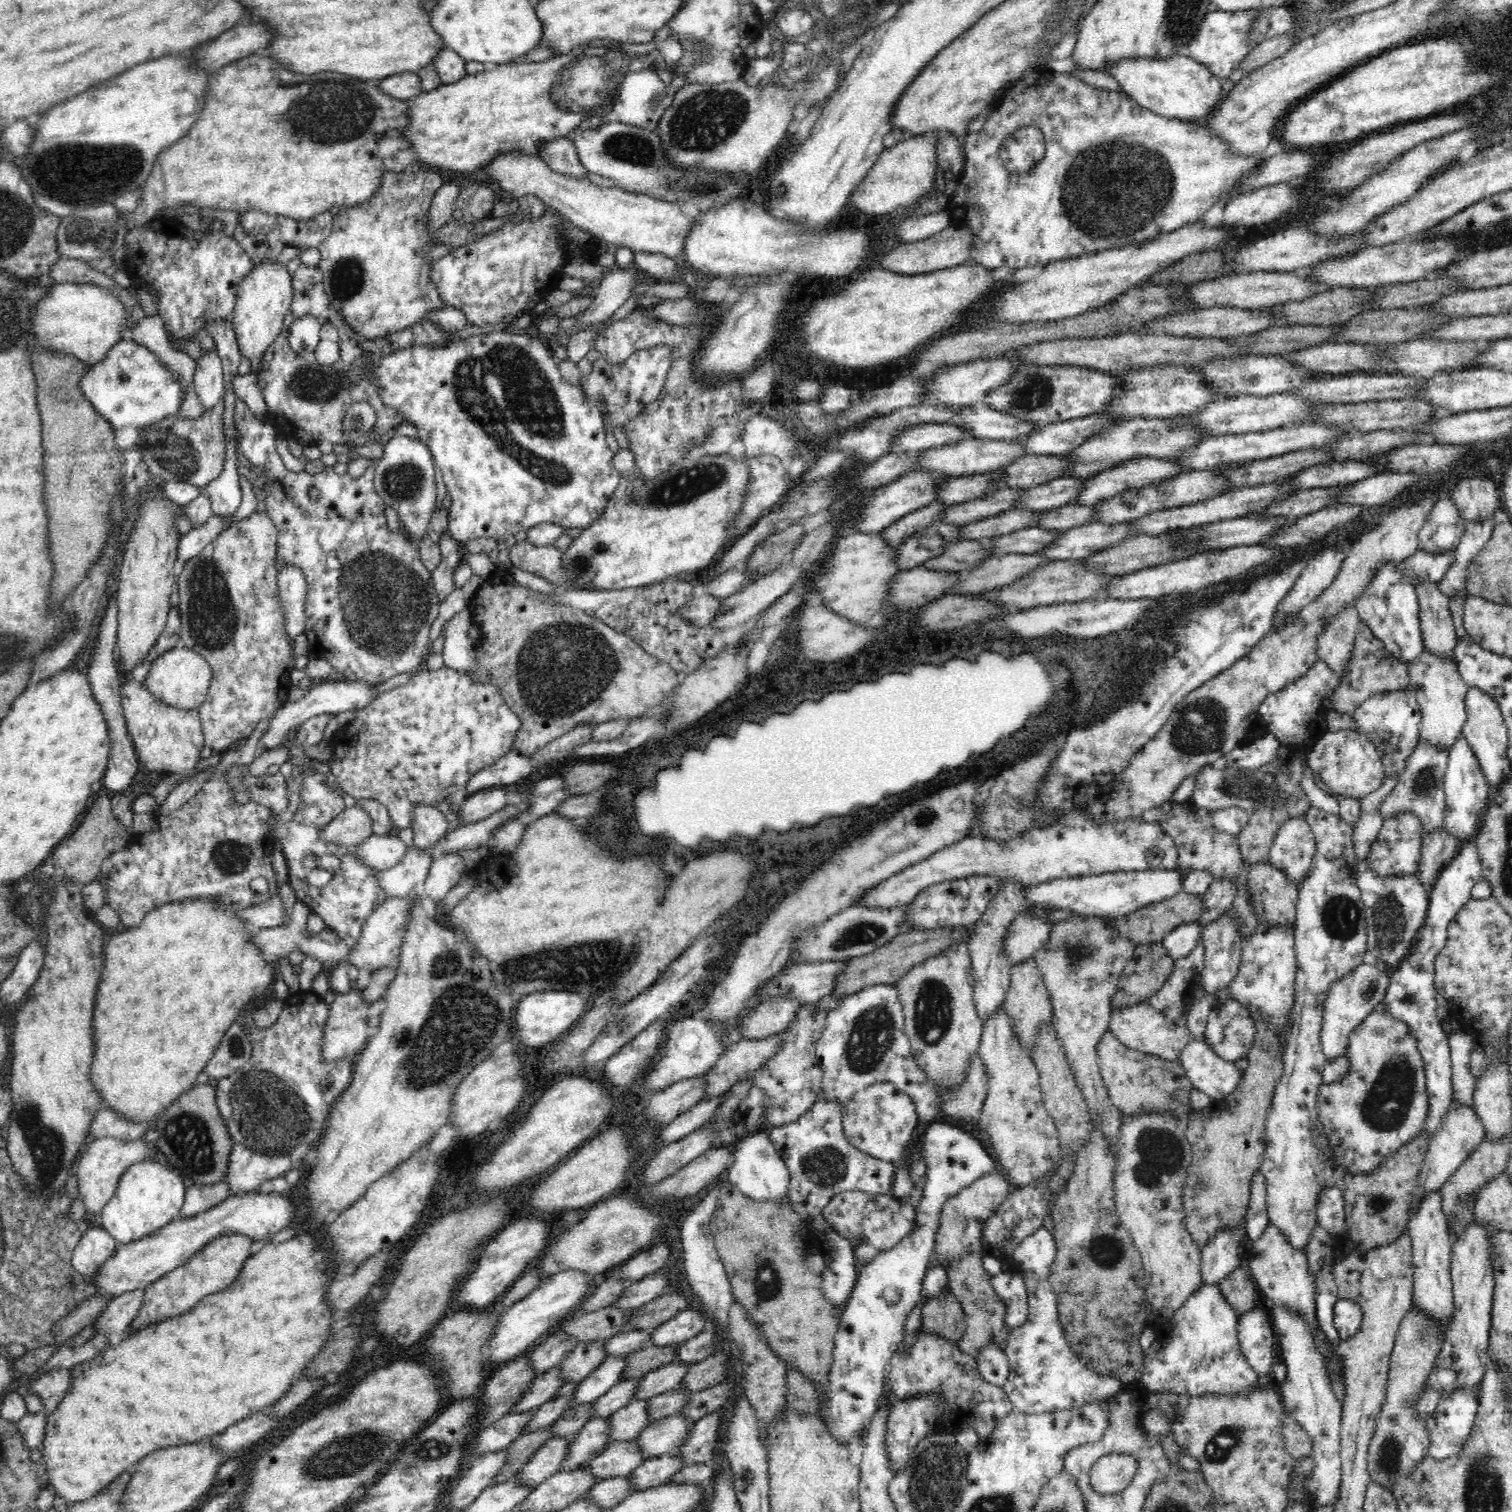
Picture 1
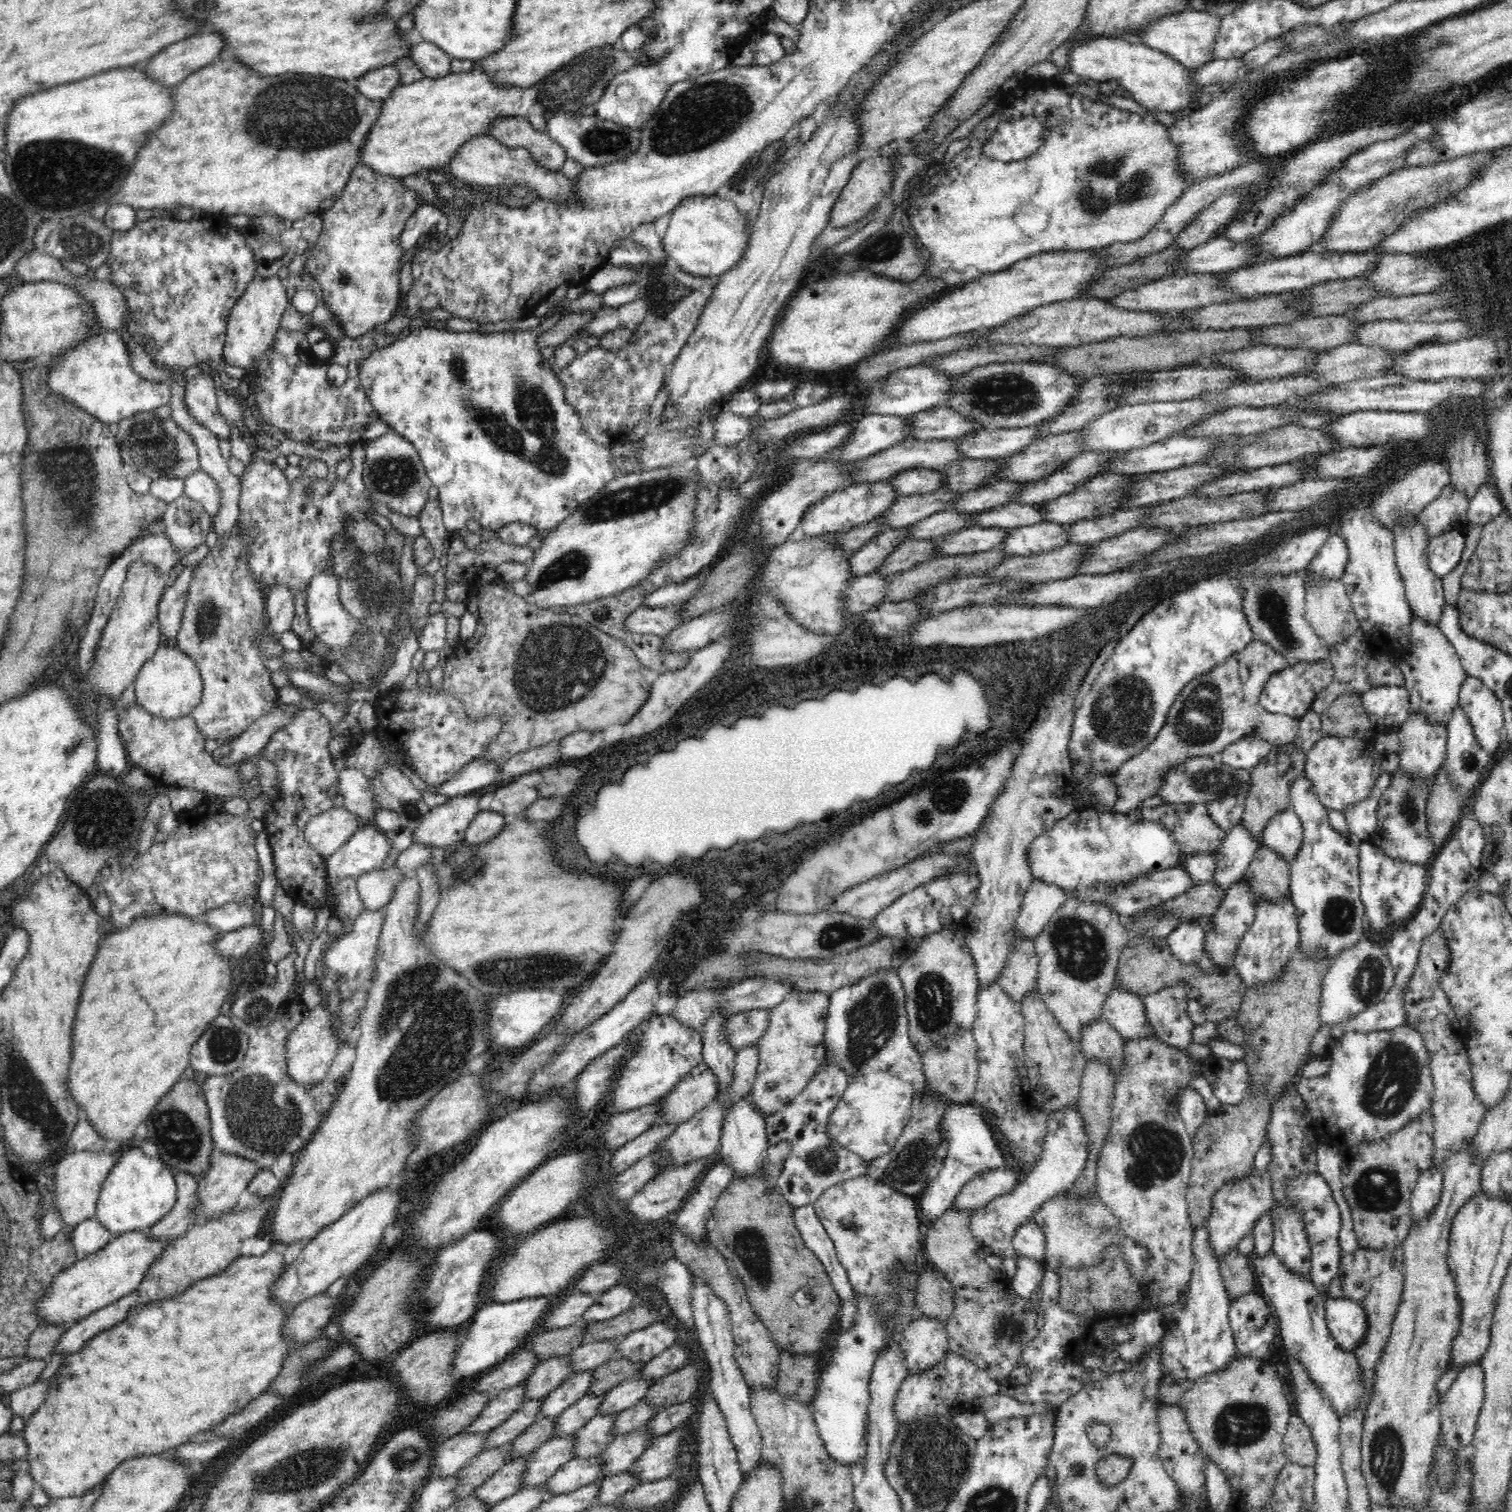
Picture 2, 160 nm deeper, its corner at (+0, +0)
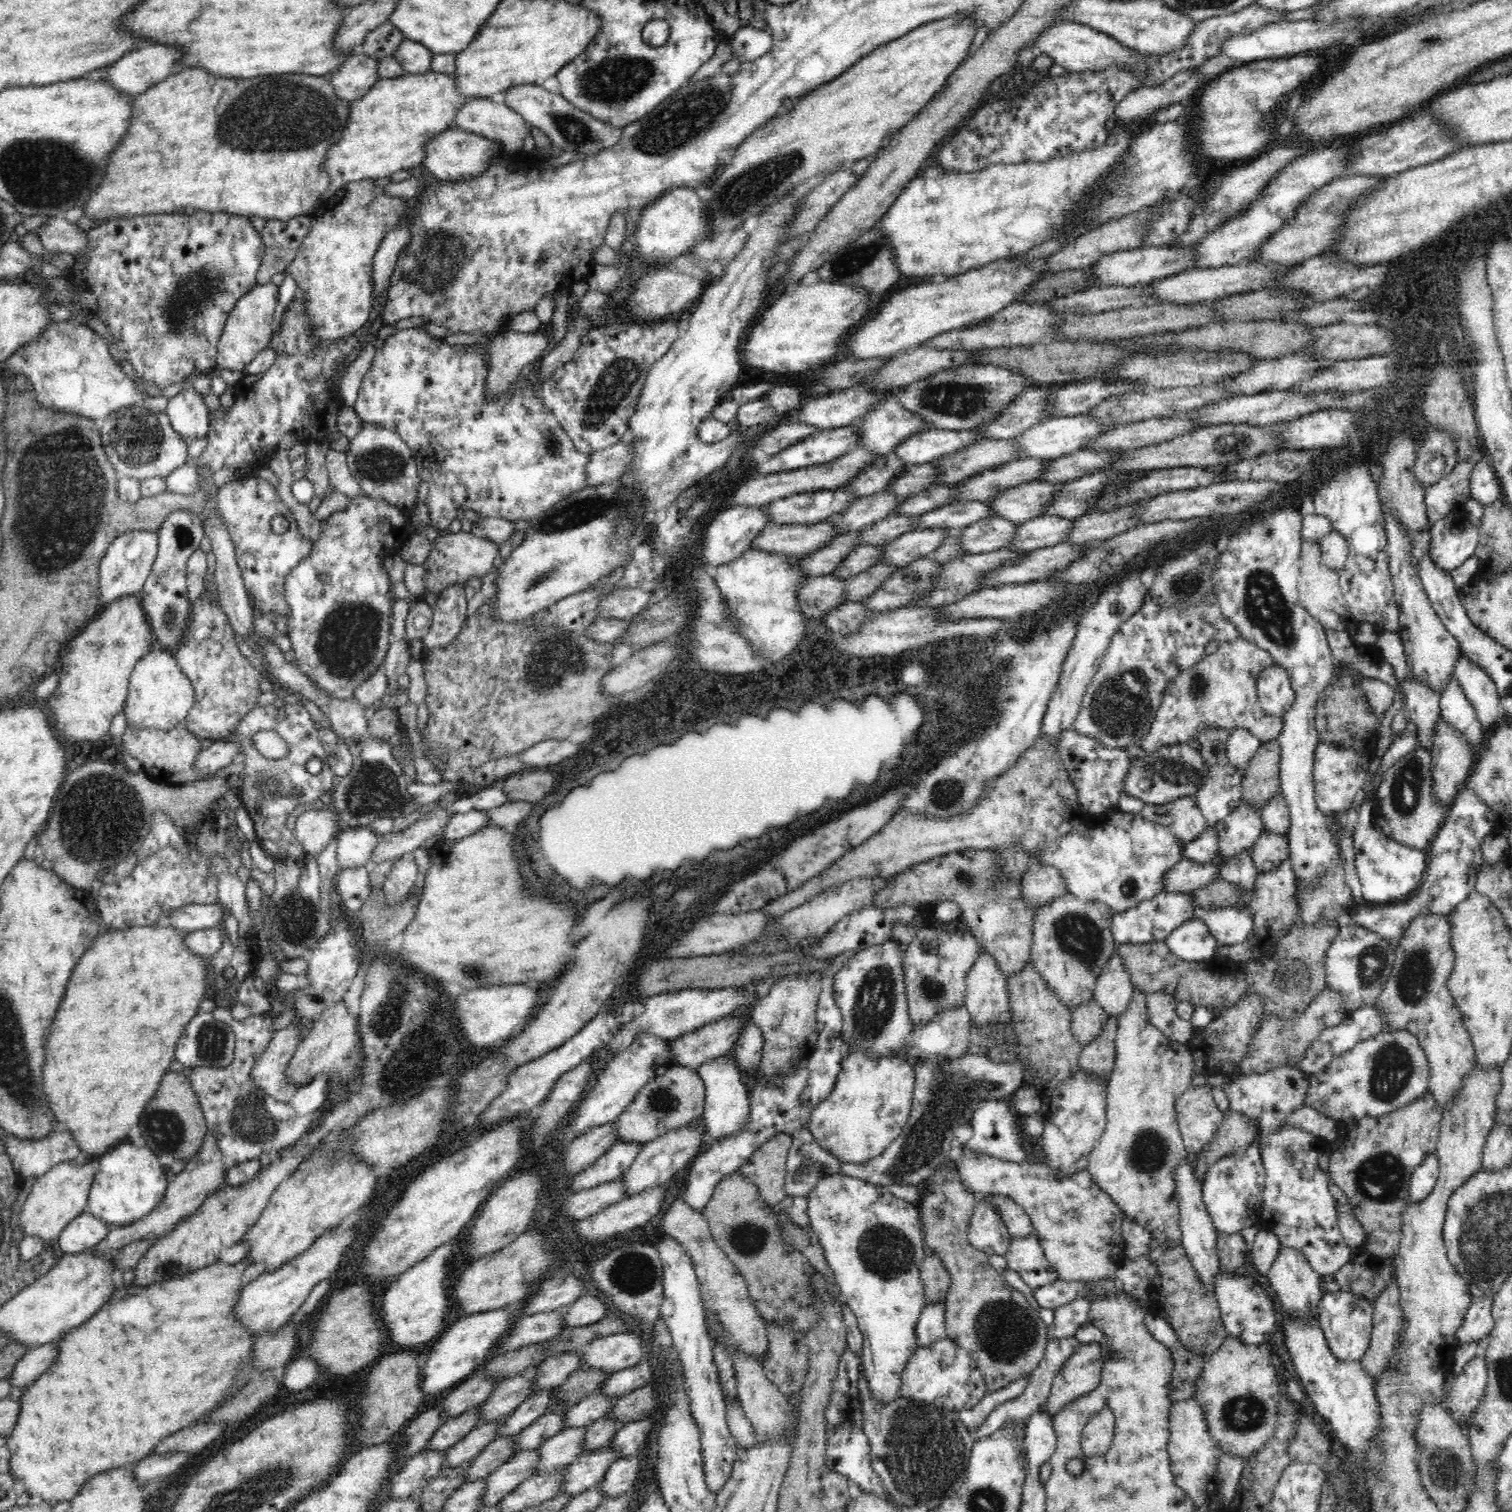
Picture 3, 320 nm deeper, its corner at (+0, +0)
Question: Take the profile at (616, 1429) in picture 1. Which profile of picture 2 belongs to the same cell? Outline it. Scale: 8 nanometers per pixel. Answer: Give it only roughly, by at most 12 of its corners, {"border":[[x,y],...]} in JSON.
{"border":[[596,1414],[576,1434],[574,1459],[599,1457],[618,1435],[617,1414]]}

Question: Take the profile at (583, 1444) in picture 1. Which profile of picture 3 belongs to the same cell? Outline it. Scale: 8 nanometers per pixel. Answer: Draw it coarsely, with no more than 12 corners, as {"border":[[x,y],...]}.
{"border":[[536,1449],[517,1453],[490,1472],[482,1505],[496,1506],[505,1494],[536,1476]]}

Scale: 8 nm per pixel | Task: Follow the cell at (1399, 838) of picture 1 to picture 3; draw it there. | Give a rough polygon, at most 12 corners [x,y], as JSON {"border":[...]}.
{"border":[[1431,751],[1399,758],[1374,792],[1380,830],[1424,850],[1446,815]]}

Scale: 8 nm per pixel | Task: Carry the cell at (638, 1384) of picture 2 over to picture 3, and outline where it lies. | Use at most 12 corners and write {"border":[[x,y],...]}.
{"border":[[601,1392],[565,1411],[564,1429],[606,1416],[618,1396]]}

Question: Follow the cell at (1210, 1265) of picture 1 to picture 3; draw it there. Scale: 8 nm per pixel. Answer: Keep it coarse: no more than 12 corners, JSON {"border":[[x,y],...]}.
{"border":[[1255,1141],[1209,1166],[1217,1233],[1258,1225],[1266,1173]]}

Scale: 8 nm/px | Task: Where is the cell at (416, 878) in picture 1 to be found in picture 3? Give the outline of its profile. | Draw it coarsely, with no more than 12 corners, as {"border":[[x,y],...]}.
{"border":[[367,867],[339,869],[334,890],[350,911],[369,899]]}

